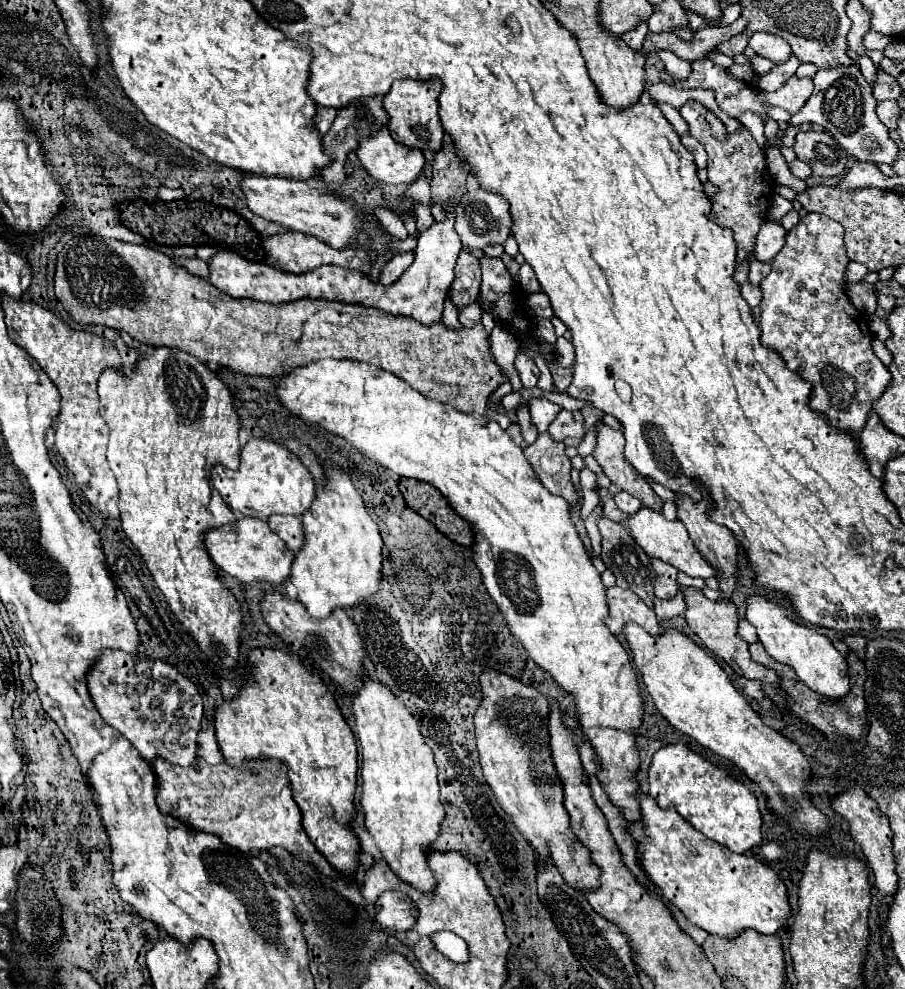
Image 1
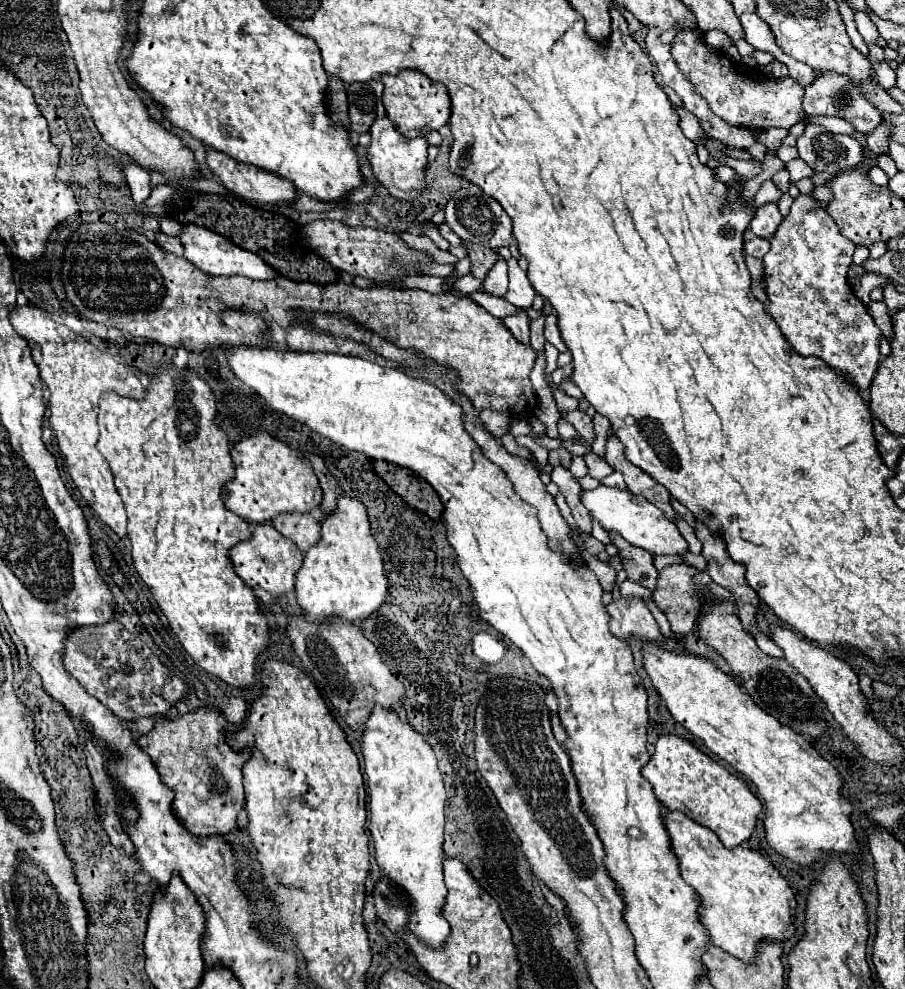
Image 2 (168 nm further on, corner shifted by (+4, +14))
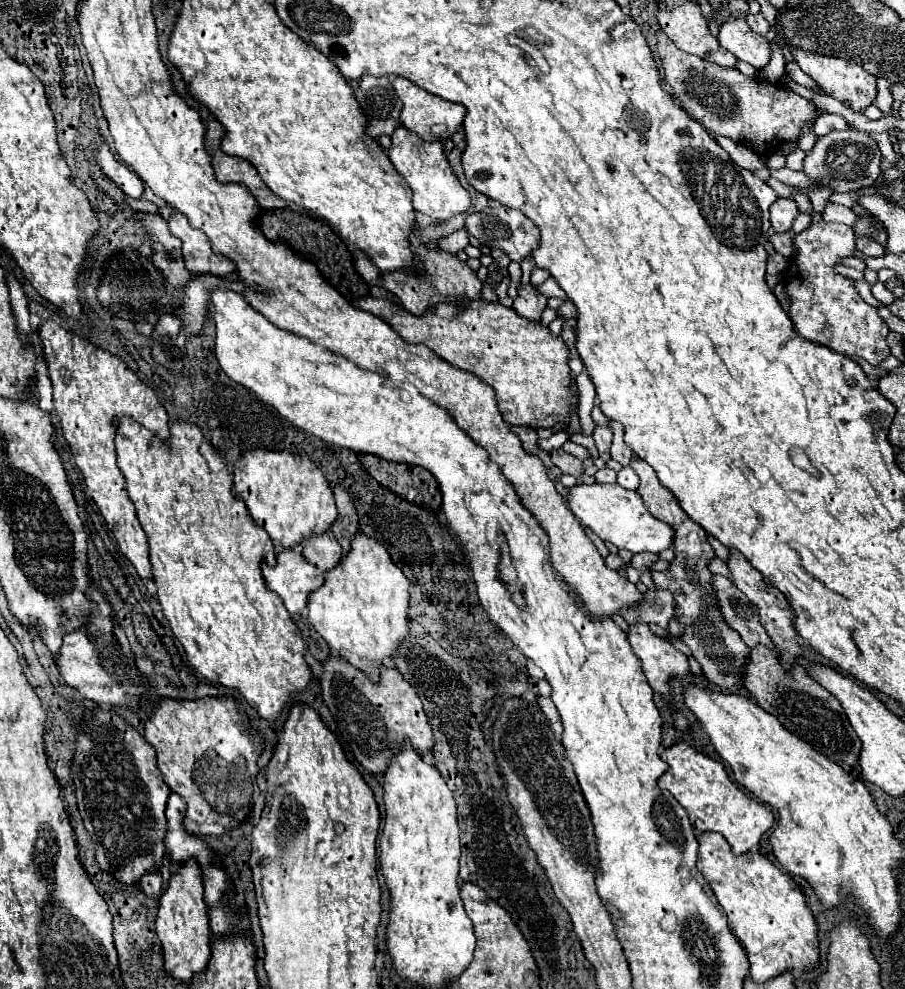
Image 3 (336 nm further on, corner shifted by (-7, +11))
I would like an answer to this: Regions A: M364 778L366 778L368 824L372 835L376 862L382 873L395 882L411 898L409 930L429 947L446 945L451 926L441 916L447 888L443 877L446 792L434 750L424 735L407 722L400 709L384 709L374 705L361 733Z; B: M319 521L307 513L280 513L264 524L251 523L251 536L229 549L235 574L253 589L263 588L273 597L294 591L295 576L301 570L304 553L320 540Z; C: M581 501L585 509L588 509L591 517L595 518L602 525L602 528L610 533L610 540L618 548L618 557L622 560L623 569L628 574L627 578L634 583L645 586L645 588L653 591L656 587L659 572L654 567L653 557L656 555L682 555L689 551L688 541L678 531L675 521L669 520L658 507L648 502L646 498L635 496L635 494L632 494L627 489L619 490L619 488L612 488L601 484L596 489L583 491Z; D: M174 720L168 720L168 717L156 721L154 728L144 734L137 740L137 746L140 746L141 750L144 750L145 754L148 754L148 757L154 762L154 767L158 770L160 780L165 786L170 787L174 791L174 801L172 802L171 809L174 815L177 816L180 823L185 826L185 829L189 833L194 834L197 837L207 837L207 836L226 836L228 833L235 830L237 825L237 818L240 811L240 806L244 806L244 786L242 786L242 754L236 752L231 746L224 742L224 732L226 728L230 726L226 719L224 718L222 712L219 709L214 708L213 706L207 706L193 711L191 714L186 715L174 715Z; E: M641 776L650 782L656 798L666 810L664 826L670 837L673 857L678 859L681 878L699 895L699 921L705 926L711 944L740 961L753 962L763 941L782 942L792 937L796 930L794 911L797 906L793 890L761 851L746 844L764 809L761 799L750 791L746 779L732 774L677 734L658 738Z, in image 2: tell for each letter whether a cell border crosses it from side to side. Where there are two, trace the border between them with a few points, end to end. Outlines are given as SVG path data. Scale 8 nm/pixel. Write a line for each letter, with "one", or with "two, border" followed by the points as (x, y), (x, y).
A: one
B: two, border (271, 521), (286, 537), (303, 553)
C: two, border (610, 533), (616, 532), (624, 540), (644, 549), (652, 557)
D: one
E: two, border (666, 811), (677, 809), (686, 813), (709, 828), (728, 847), (745, 844)

